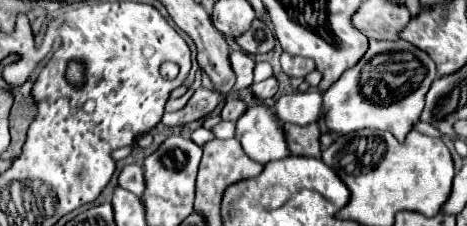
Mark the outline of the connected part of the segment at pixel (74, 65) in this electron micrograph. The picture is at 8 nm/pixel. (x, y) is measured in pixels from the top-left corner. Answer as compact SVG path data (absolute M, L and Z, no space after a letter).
M73 60L73 62L69 64L69 68L67 68L67 80L69 80L73 86L75 86L75 84L77 84L77 86L83 86L83 84L85 84L85 82L83 82L83 80L85 80L83 74L85 74L83 64L79 64L79 62Z

